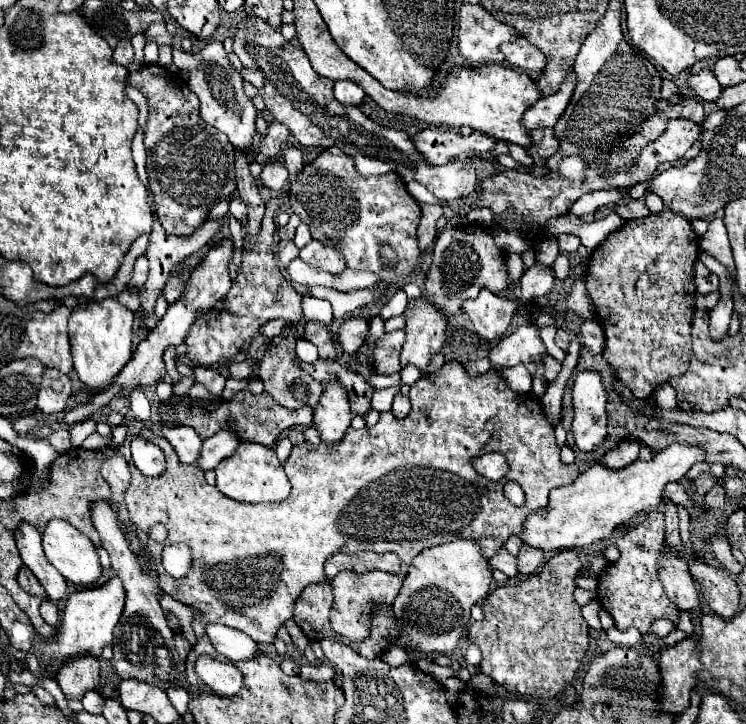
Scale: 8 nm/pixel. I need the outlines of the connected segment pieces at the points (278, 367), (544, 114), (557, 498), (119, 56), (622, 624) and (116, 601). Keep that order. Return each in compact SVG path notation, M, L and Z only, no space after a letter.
M285 328L283 332L285 336L279 338L279 344L277 346L271 346L263 360L261 360L261 368L259 368L259 378L263 380L265 384L265 390L273 396L273 400L285 408L301 408L301 406L311 406L315 408L319 400L311 400L311 376L303 374L303 370L299 368L299 362L297 362L297 354L293 350L289 350L287 346L295 346L295 330L293 328Z
M569 72L565 76L565 82L559 86L559 90L547 98L541 98L539 102L535 102L523 116L523 126L527 130L535 130L535 128L549 128L555 126L559 116L565 112L573 90L575 90L575 72Z
M671 444L663 452L655 454L653 460L635 460L621 470L609 470L601 464L593 464L589 470L581 472L571 486L553 488L549 494L549 506L527 516L519 538L523 540L523 544L539 548L543 552L579 548L589 546L597 540L605 540L617 526L629 524L629 520L637 512L659 506L663 500L661 492L665 484L681 480L687 470L703 458L703 448L695 448L689 444Z
M119 40L117 48L113 50L113 60L121 66L129 66L133 62L133 46L129 40Z
M655 510L655 512L647 514L647 520L643 524L625 532L617 540L617 548L621 552L621 558L617 562L609 564L599 574L597 600L613 616L615 626L619 630L633 626L641 634L649 634L651 624L657 618L667 618L671 622L679 620L679 610L667 598L667 594L661 586L661 580L657 576L657 558L661 554L659 544L663 544L663 514Z
M111 578L111 582L107 582L101 588L85 588L73 592L65 602L65 610L61 618L63 626L59 628L57 636L41 648L41 666L55 674L63 666L63 662L75 656L87 654L99 658L103 646L113 642L113 628L119 622L123 604L125 604L125 590L119 578Z

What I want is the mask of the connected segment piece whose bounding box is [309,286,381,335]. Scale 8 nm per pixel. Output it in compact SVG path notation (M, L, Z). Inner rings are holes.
M315 286L309 290L309 294L317 296L317 298L325 298L331 302L333 306L333 322L329 327L329 332L332 335L337 333L339 326L343 324L345 318L359 310L363 304L369 304L369 302L375 302L379 300L381 296L381 290L377 288L371 288L371 290L353 290L353 292L337 292L337 290L329 290L329 288L323 288L323 286Z

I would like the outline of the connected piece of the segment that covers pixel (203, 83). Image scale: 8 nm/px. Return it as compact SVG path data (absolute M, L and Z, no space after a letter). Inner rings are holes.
M207 42L203 50L199 52L183 52L179 48L173 48L173 64L181 70L189 72L189 88L199 96L201 100L201 118L217 128L219 132L227 134L229 142L241 150L249 152L251 140L255 136L255 122L257 122L257 110L253 102L243 92L243 78L241 74L231 66L227 52L221 42Z

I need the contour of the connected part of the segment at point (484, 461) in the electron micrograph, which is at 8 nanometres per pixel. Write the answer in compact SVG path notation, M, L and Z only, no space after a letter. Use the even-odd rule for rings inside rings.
M485 454L475 458L473 462L475 470L489 480L501 480L507 474L507 460L503 458L503 454Z

